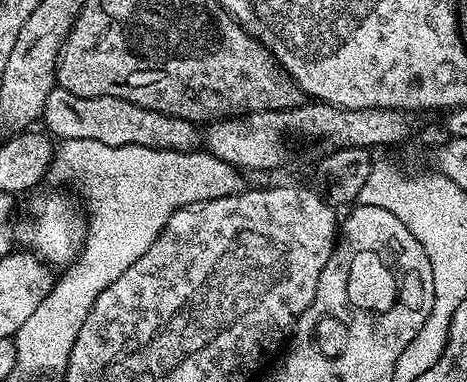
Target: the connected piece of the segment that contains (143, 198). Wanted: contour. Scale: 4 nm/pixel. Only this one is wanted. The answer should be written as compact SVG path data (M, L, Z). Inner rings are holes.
M68 140L61 145L60 160L74 160L74 164L70 164L70 168L74 168L74 172L78 172L78 179L82 180L82 187L79 189L81 198L86 199L86 208L90 211L88 215L88 227L86 229L84 243L81 247L80 255L71 263L71 268L66 273L61 273L60 278L55 279L54 288L46 295L44 302L46 303L46 312L48 316L60 316L62 322L62 348L64 348L64 340L66 340L66 348L68 344L74 344L76 338L80 334L80 330L84 326L84 322L88 318L88 314L92 310L92 306L96 302L96 298L100 298L100 294L108 286L112 286L112 282L116 282L116 278L120 278L120 274L124 274L124 270L128 270L128 266L132 266L132 262L136 262L138 258L143 256L152 245L158 241L158 235L164 230L166 223L172 218L174 212L181 208L186 208L189 204L199 204L201 200L211 200L212 198L224 198L225 196L236 196L243 191L242 184L243 173L234 165L224 162L220 158L216 158L212 153L205 150L195 150L192 152L175 152L173 148L146 148L140 146L104 146L104 142L92 142L91 140Z

